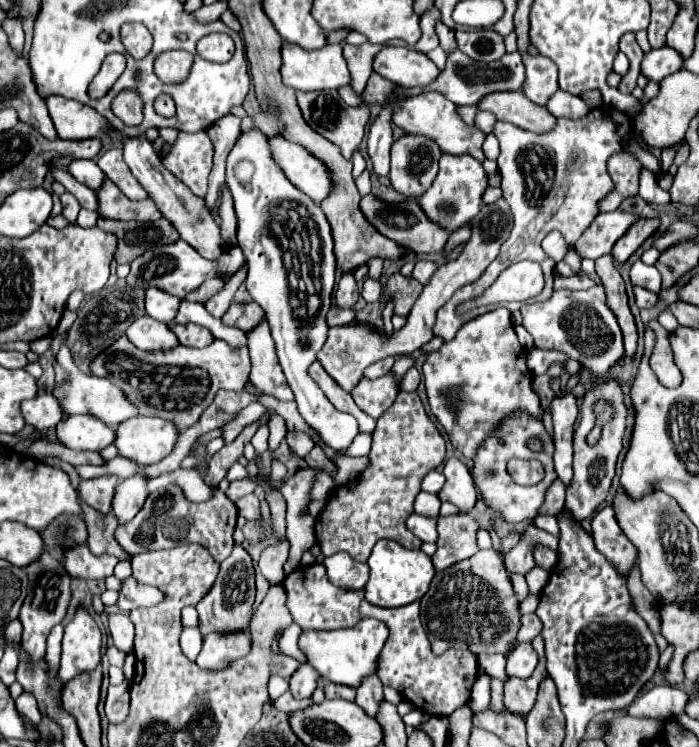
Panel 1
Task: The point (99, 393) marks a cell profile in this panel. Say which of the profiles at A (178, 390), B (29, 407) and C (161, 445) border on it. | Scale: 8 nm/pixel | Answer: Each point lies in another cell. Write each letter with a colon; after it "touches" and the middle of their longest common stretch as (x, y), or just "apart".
A: touches (120, 388)
B: touches (58, 402)
C: touches (127, 419)

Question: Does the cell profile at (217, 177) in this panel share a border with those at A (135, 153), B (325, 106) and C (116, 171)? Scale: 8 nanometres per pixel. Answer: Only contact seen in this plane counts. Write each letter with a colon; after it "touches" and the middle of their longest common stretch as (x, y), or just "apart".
A: touches (207, 204)
B: apart
C: apart

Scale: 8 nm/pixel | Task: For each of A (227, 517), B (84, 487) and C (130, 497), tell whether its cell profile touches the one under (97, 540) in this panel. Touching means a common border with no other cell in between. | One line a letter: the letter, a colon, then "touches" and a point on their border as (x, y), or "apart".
A: touches (119, 543)
B: touches (95, 508)
C: touches (115, 518)

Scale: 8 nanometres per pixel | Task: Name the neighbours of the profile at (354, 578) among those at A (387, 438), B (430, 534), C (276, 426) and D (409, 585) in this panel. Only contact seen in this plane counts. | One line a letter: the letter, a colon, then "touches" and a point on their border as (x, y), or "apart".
A: touches (349, 555)
B: apart
C: apart
D: touches (368, 575)

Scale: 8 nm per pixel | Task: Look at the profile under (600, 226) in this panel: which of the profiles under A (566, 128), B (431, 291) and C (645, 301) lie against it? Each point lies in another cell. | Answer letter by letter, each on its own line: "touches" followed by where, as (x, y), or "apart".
A: touches (587, 228)
B: apart
C: apart

